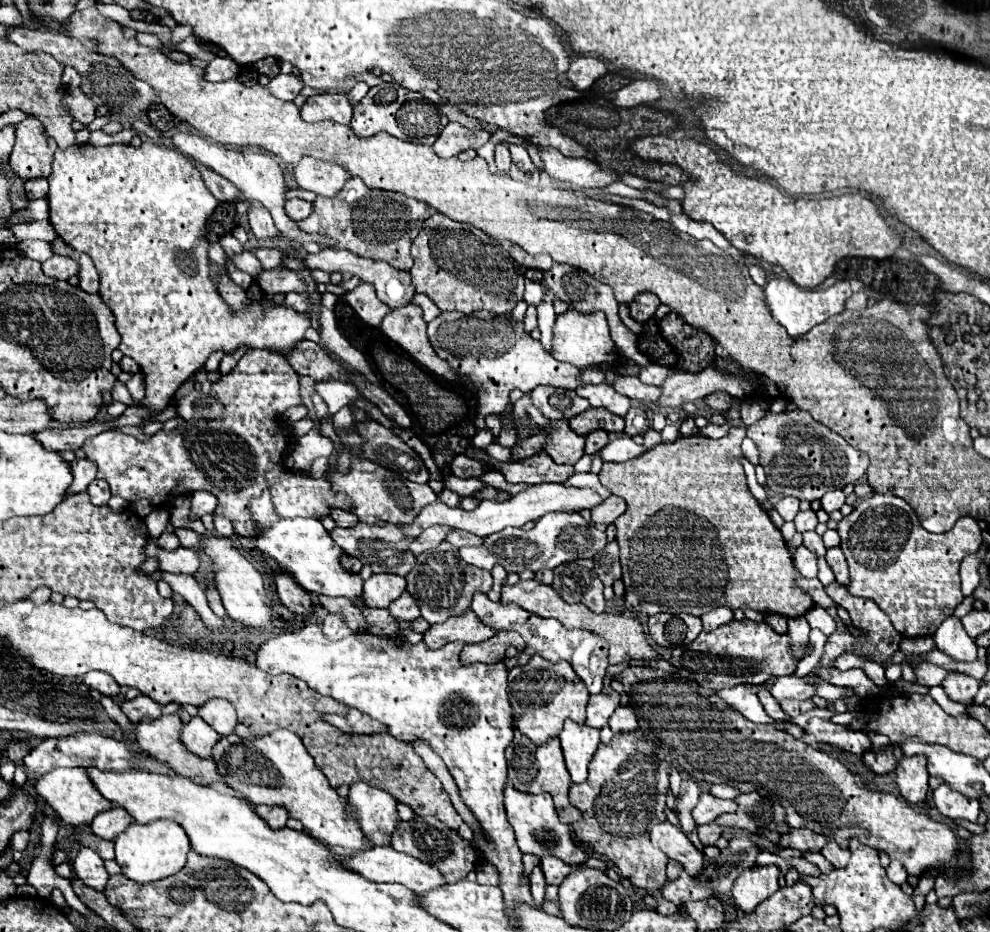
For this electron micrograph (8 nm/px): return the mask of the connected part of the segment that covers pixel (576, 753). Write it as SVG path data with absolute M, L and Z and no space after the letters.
M566 720L560 732L560 742L572 782L584 782L588 778L588 764L600 744L600 730Z

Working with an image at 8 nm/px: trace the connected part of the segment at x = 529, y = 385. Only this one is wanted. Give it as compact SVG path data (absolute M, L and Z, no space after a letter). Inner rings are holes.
M484 310L474 314L442 312L428 324L428 338L442 360L446 360L460 374L470 376L476 384L480 392L478 414L474 420L476 432L486 428L484 418L488 414L506 410L510 404L508 396L514 388L532 392L540 384L568 390L584 386L580 380L580 368L554 360L548 352L544 352L544 346L524 330L524 324L514 322L510 316L496 316Z

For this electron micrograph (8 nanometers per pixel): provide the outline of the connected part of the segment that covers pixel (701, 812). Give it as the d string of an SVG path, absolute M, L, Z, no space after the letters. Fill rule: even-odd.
M702 792L700 800L698 800L698 806L694 808L692 816L694 816L696 824L710 824L720 814L736 812L736 808L738 808L738 804L734 800L720 800L720 798L712 796L710 792Z

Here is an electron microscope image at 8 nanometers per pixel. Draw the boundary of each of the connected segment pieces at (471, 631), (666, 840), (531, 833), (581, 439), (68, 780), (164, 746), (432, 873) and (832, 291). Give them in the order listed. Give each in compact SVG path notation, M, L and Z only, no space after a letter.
M468 610L460 616L448 618L442 624L430 626L430 630L424 634L424 642L428 644L428 648L440 648L454 640L462 640L466 644L482 642L492 638L494 634L496 634L494 628L482 624L482 620L472 610Z
M662 822L652 828L650 836L652 844L666 852L666 856L670 856L672 860L680 862L692 878L700 876L700 872L704 870L704 854L694 848L694 844L686 838L682 830L678 830L670 822Z
M506 786L506 814L508 814L510 826L514 828L516 844L520 848L520 852L534 854L538 858L556 856L570 866L584 864L590 858L590 854L586 850L582 850L580 846L574 844L570 828L558 820L550 794L530 796L530 794L522 794L522 792L514 790L512 786Z
M528 416L526 420L528 436L534 436L538 432L546 432L546 444L544 452L556 462L556 464L576 464L584 456L584 444L586 436L576 434L568 420L552 420L550 426L538 426Z
M56 768L56 770L40 776L38 782L34 782L34 788L56 810L58 818L64 820L66 826L70 826L70 828L88 826L96 814L112 808L112 804L96 788L92 788L90 776L80 768Z
M166 714L166 716L160 716L158 720L142 720L140 724L136 724L136 738L138 738L140 748L146 750L156 760L168 764L178 776L186 776L202 786L212 786L212 784L222 782L222 776L220 776L214 760L204 760L204 758L192 754L190 750L186 750L180 740L180 732L182 732L182 722L180 722L178 714Z
M376 846L376 848L370 848L368 852L358 852L352 858L342 858L340 862L346 868L358 872L360 876L364 876L372 882L398 882L398 884L404 884L406 888L410 888L416 894L426 894L430 890L436 890L436 888L442 888L442 886L448 884L444 880L444 876L440 874L440 870L436 870L432 864L424 864L424 862L420 862L420 860L408 856L408 854L396 852L390 846Z
M772 278L764 286L766 304L772 310L776 322L780 322L790 336L802 336L812 330L816 324L826 322L830 316L836 316L844 310L844 302L852 296L850 282L842 280L832 288L816 288L816 290L802 290L790 278Z

